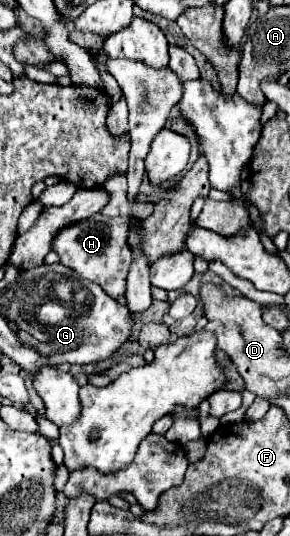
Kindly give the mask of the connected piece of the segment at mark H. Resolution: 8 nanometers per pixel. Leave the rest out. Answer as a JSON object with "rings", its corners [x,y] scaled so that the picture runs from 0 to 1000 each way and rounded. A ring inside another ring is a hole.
{"rings":[[[348,397],[321,401],[293,416],[266,416],[266,424],[224,424],[197,446],[183,446],[183,468],[210,479],[210,491],[252,506],[266,506],[286,521],[307,521],[348,539],[403,558],[431,550],[431,521],[445,506],[445,457],[438,457],[438,409],[390,405],[362,409]]]}

